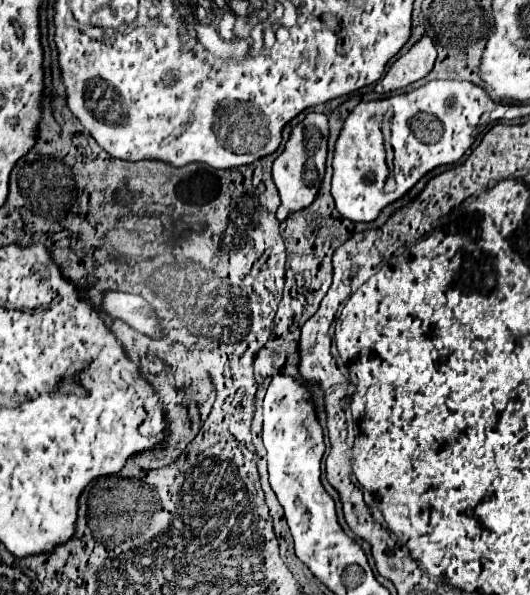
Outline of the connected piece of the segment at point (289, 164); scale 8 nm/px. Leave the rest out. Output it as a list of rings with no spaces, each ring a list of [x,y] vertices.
[[[308,113],[306,119],[302,123],[298,123],[298,127],[294,127],[284,151],[274,161],[272,177],[274,177],[274,183],[276,183],[280,199],[282,199],[278,213],[276,213],[280,221],[288,219],[288,215],[302,211],[314,203],[314,199],[320,191],[320,183],[322,183],[324,173],[326,173],[328,137],[330,137],[328,117],[322,113]]]

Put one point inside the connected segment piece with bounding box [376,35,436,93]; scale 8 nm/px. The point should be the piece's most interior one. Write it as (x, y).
(418, 62)

